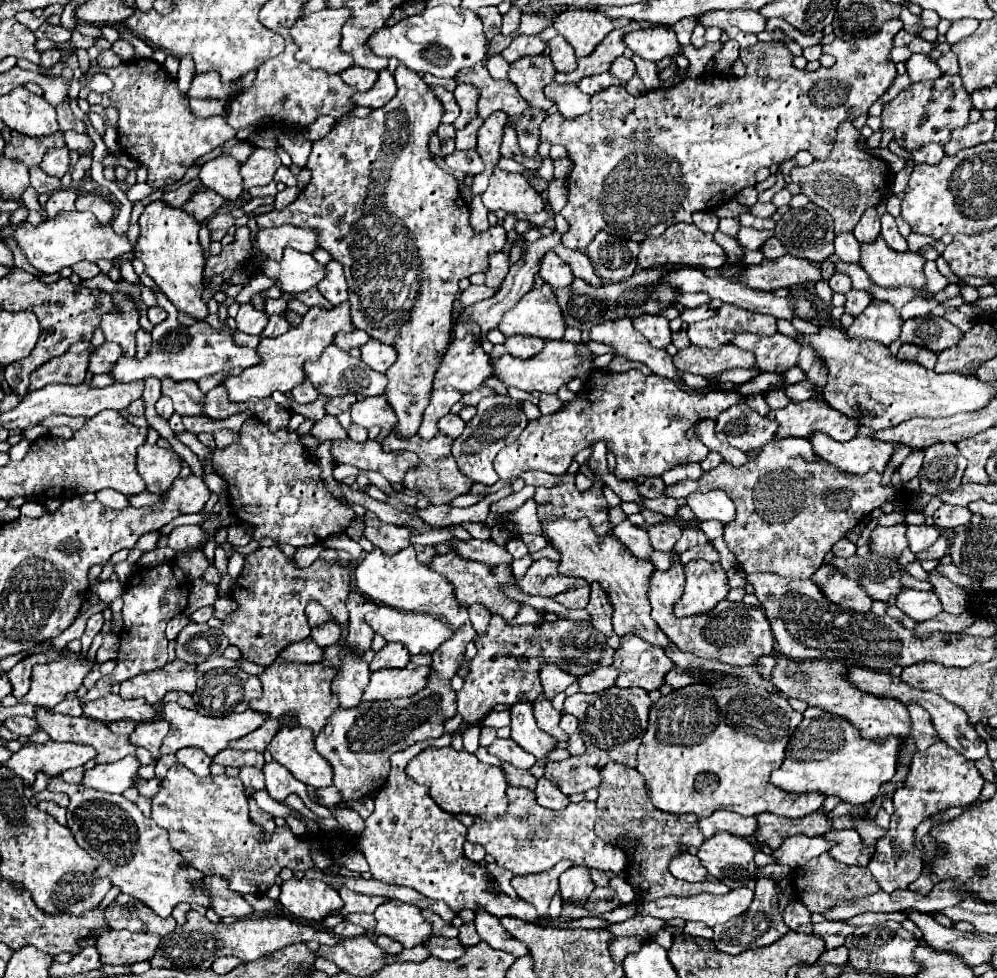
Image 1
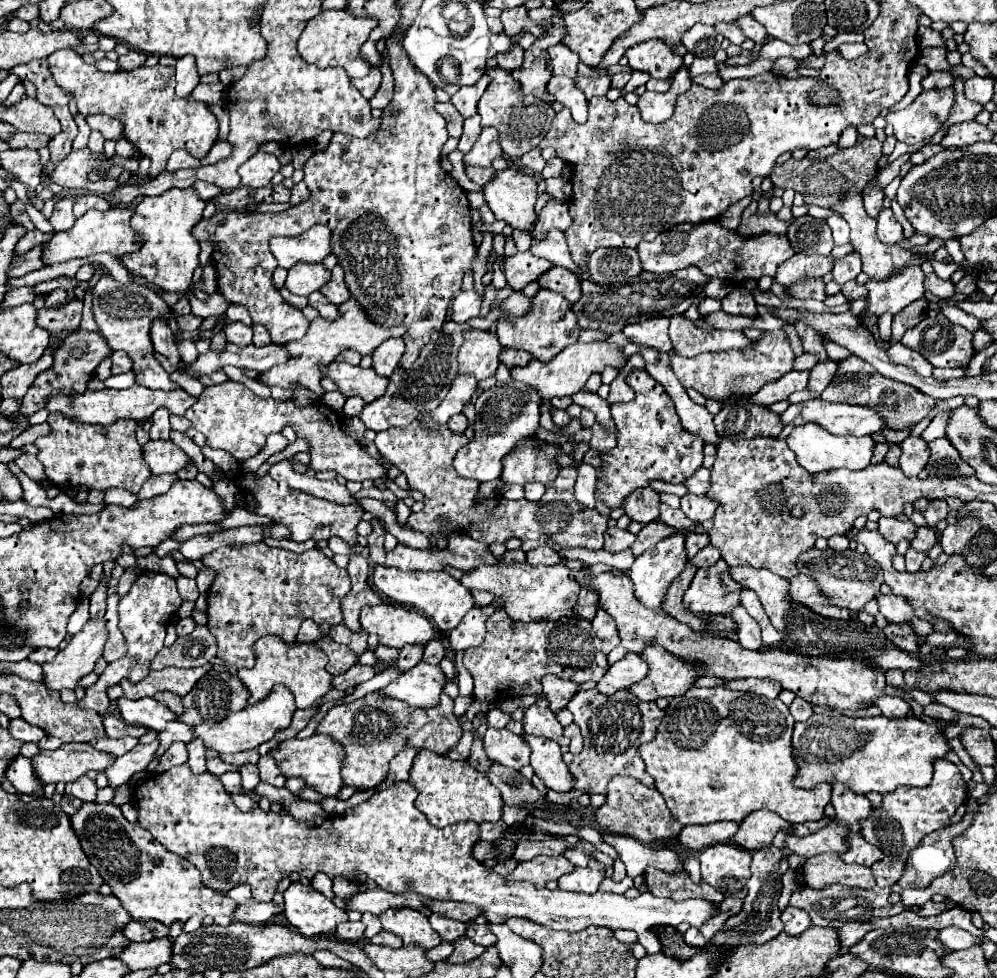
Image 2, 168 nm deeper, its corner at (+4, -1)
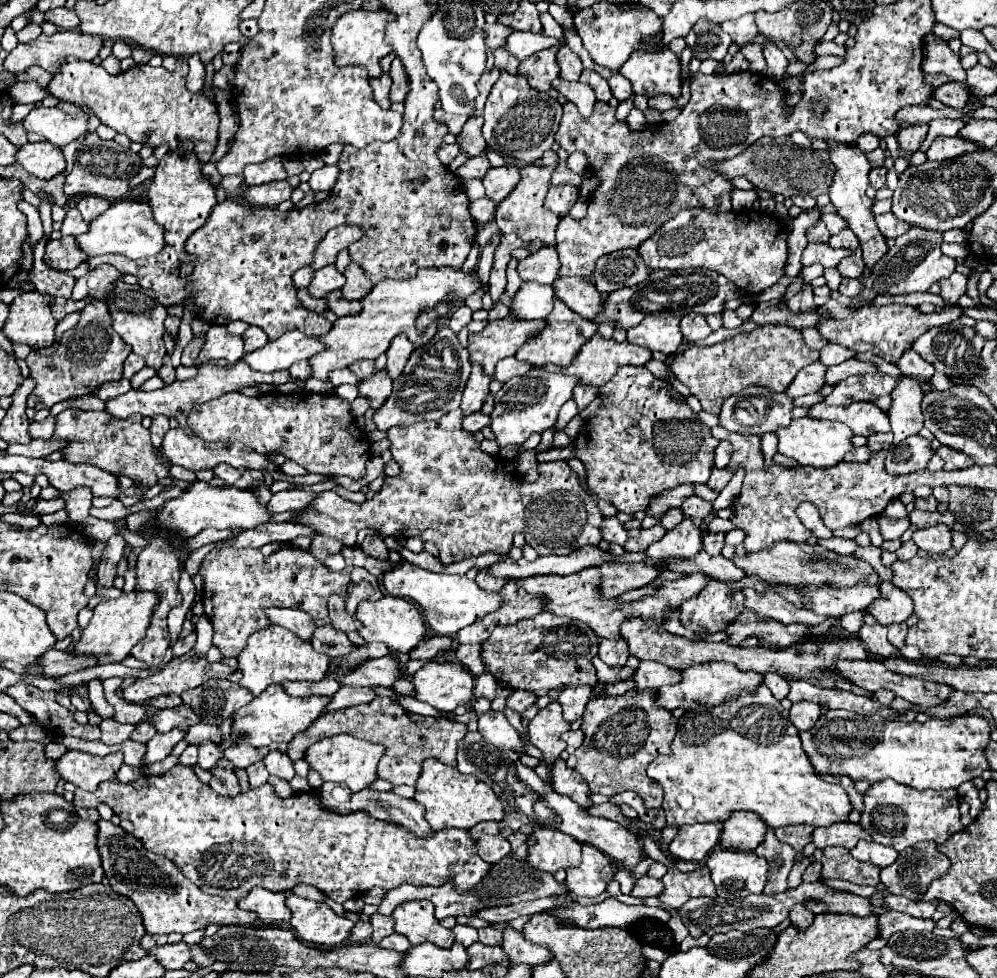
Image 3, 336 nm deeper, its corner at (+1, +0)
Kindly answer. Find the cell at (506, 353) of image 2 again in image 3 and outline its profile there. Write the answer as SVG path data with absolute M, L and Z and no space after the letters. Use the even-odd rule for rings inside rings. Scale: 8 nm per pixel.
M515 356L503 358L503 360L497 364L497 372L493 374L493 380L507 382L507 380L511 380L511 378L515 378L515 376L525 376L529 370L531 370L531 366L519 362Z

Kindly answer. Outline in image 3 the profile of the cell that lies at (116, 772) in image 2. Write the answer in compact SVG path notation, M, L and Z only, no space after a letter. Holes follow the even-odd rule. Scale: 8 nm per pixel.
M173 728L173 730L167 732L167 734L155 734L155 736L147 742L145 764L153 764L153 762L165 760L165 758L171 754L173 746L183 740L183 736L185 736L185 732L179 730L179 728Z

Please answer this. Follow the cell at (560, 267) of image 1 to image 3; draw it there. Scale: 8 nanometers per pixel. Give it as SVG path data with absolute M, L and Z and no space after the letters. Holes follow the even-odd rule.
M557 278L553 282L553 288L555 296L585 320L595 322L597 316L603 312L603 296L587 280Z

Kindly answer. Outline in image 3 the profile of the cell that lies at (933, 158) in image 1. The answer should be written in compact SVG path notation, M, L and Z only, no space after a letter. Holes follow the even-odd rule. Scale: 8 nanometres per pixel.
M961 136L935 138L933 144L927 150L927 158L943 162L943 160L953 160L953 158L959 158L963 154L973 154L973 152L979 152L979 150L981 150L979 144L975 144L971 140L965 140Z

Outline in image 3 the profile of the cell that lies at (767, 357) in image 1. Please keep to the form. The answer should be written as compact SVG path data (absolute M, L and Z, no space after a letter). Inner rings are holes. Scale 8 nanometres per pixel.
M689 312L681 318L681 332L687 342L697 342L697 340L707 338L711 334L711 328L709 328L705 316Z

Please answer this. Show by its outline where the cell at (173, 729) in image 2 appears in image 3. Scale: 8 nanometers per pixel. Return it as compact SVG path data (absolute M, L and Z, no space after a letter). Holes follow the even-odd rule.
M199 722L199 724L195 724L195 726L191 726L191 728L187 730L185 740L187 740L189 744L195 744L195 746L199 746L199 744L205 742L205 740L211 740L211 742L215 742L215 744L221 744L221 742L223 742L223 734L221 734L219 726Z

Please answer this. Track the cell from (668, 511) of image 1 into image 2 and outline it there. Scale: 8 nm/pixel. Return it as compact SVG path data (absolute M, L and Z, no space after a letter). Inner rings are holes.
M660 503L660 517L658 519L678 531L692 531L692 527L694 527L694 521L690 521L680 509L672 509L666 503Z

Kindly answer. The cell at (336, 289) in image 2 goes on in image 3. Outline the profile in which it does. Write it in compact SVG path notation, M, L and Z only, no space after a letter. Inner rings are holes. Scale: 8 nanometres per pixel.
M349 264L349 268L345 270L345 276L347 276L347 284L341 288L345 300L363 300L371 292L373 284L365 276L359 264Z

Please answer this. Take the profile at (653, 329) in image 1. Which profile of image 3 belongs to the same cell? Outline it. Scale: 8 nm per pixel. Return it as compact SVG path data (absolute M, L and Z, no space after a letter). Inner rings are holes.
M676 316L646 317L639 326L627 330L627 340L637 346L647 346L665 356L675 354L677 346L683 342L683 334Z

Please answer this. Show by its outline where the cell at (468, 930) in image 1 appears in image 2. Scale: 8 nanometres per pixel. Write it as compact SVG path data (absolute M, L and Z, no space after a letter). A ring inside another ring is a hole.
M472 923L472 925L466 929L466 937L472 939L476 945L482 945L482 947L488 947L488 945L494 945L494 943L496 943L496 937L492 935L492 931L490 931L486 925L476 925L476 923Z

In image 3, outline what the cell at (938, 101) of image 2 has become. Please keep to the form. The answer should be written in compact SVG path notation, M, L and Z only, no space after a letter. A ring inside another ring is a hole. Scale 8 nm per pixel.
M915 124L915 126L905 126L897 132L897 140L901 150L905 152L917 152L919 146L923 144L925 136L927 136L927 124Z

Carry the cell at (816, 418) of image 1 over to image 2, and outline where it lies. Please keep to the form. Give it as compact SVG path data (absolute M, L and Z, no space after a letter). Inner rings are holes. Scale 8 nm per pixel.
M812 399L804 403L790 405L782 415L782 425L806 425L806 423L816 423L822 429L828 429L832 435L854 435L854 437L864 437L864 435L874 435L884 427L880 417L876 413L848 405L848 403L828 403L822 399Z

